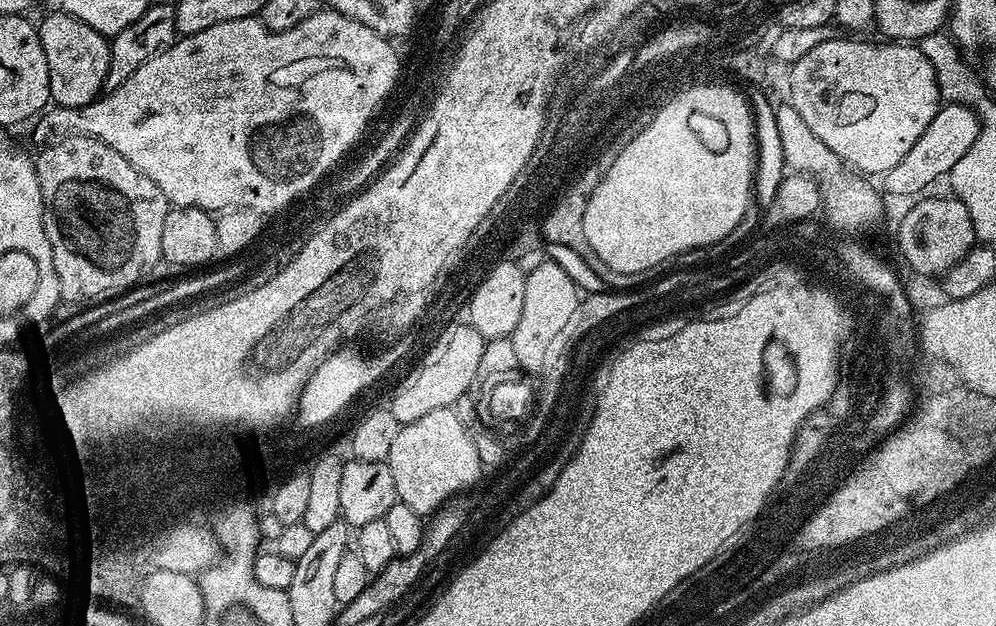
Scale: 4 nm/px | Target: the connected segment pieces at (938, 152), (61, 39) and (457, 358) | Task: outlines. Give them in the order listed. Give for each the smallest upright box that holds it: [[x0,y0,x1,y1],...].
[[882,103,980,198],[38,10,112,108],[391,322,485,424]]

